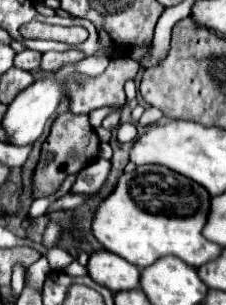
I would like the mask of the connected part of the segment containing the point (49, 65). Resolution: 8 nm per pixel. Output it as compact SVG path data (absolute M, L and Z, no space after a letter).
M72 49L66 52L49 51L42 55L41 70L45 74L53 74L53 72L59 72L61 66L65 66L65 64L77 64L77 60L81 60L81 58L85 58L85 54Z

